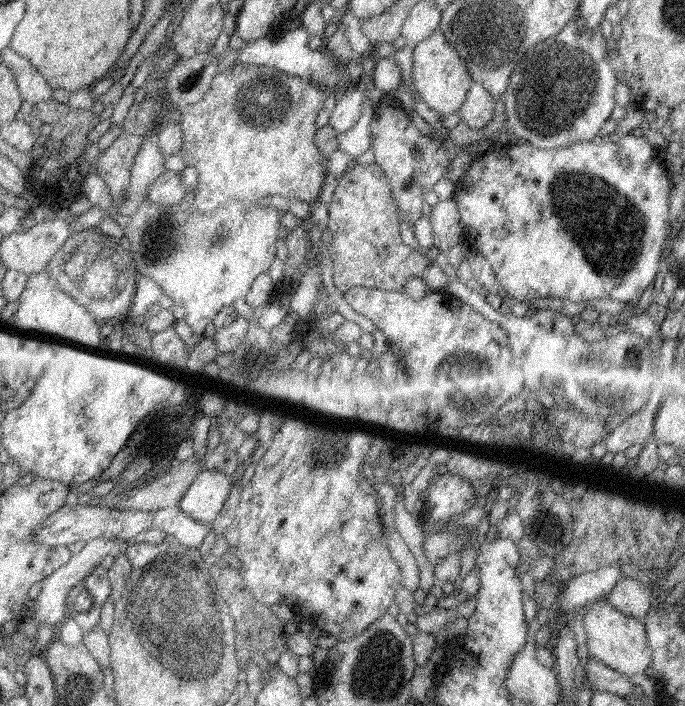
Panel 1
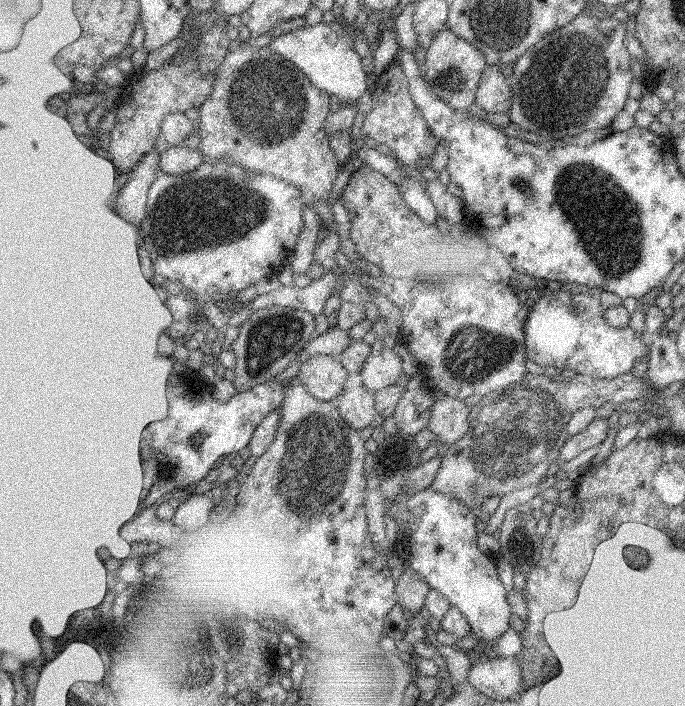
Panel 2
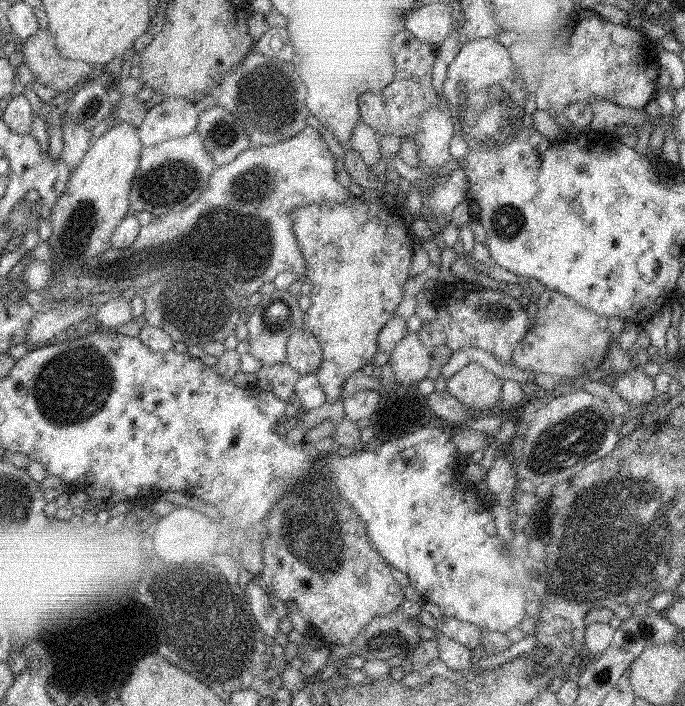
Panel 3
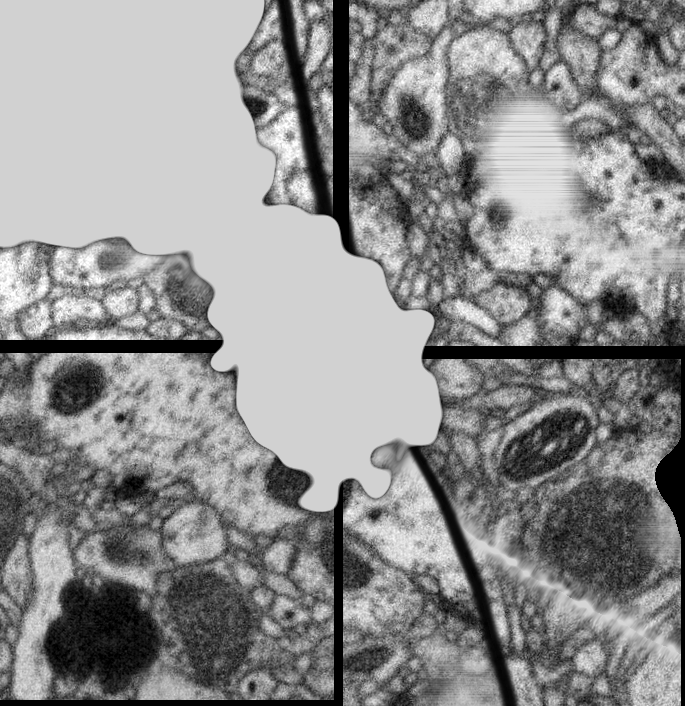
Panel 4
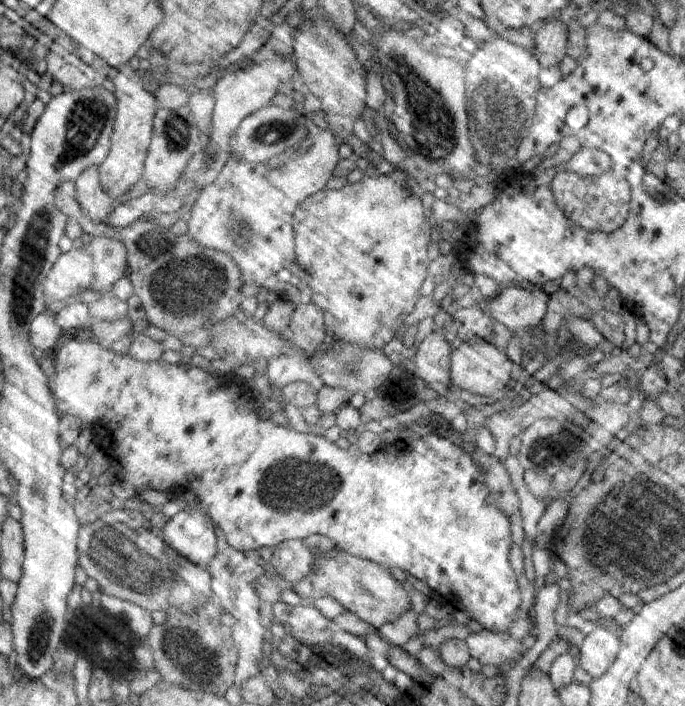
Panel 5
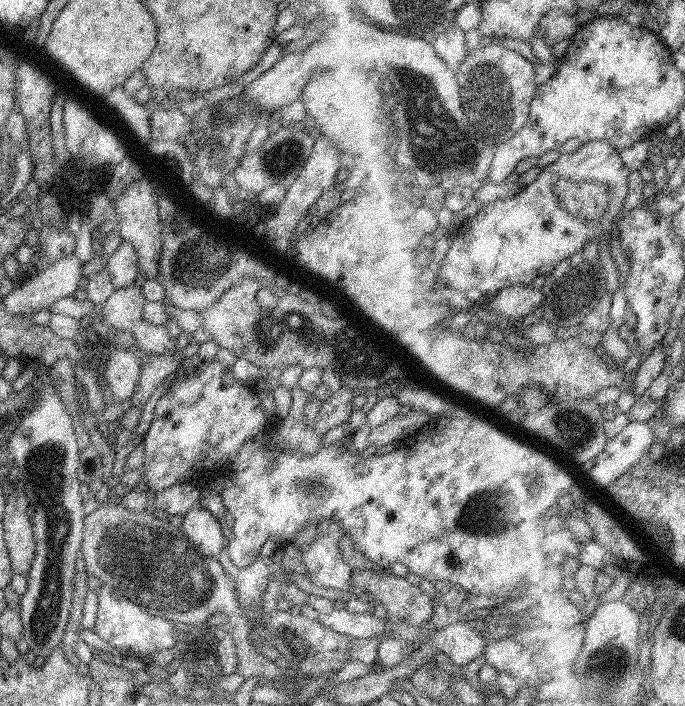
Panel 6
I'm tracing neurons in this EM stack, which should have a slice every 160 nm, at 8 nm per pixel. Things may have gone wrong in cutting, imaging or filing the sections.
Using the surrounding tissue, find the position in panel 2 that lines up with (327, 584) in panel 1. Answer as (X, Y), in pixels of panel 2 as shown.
(316, 601)

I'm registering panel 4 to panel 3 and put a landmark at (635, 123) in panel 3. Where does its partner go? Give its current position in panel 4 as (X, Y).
(629, 112)

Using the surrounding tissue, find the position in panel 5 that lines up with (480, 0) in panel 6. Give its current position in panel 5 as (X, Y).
(487, 1)

